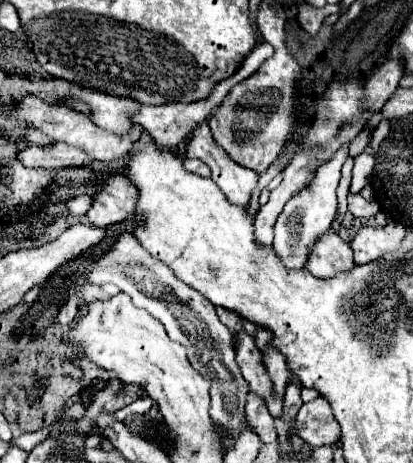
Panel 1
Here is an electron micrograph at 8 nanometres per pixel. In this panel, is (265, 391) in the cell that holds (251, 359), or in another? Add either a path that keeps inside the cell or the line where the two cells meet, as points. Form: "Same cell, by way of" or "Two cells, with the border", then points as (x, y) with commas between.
Same cell, by way of (256, 387)

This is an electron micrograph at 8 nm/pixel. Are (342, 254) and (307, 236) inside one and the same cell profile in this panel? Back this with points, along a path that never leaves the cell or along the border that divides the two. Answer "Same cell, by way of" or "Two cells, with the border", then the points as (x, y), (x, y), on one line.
Two cells, with the border (304, 267), (314, 243), (323, 234), (331, 230)

